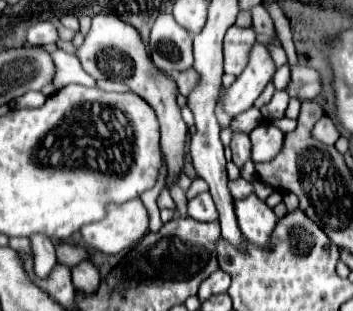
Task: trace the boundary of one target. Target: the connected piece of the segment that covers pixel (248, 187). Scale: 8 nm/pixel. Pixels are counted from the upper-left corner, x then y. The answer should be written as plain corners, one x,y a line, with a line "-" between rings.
241,176
234,181
228,181
228,187
234,199
243,199
254,191
253,184

